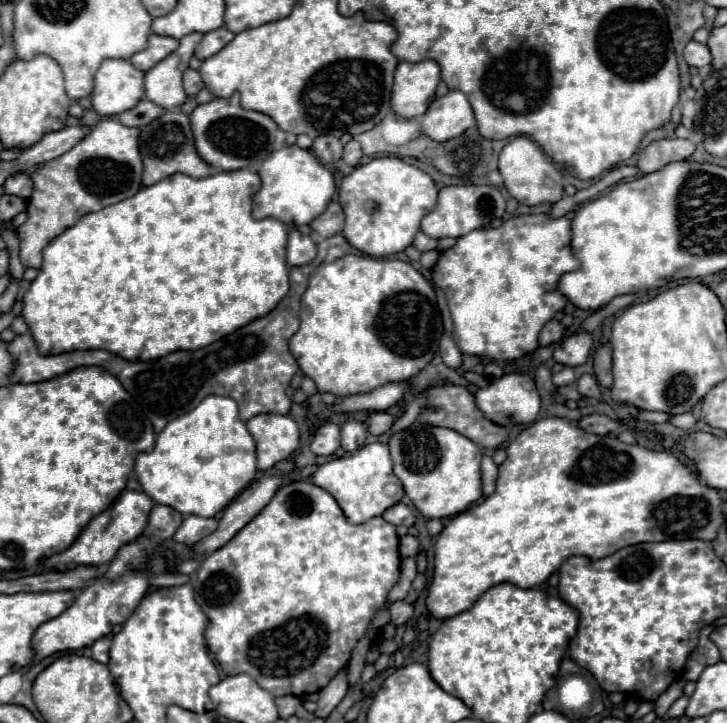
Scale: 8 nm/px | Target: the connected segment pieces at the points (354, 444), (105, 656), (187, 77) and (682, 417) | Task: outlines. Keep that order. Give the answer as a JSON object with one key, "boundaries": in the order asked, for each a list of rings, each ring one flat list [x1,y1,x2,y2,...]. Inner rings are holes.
{"boundaries":[[[347,420,341,426,341,448,345,452,355,452,365,444,367,438,367,426,359,420]],[[103,636,91,646,91,658,97,662,107,664,109,662,109,646,111,646,111,636]],[[189,68,189,70,183,74,183,86,185,86,185,92,187,92,189,96,197,96,197,92,203,88,203,80,201,80,199,72]],[[685,412,685,414,679,414,679,416,671,416,669,422,677,428,683,428,683,430,691,430,695,426,695,416,691,412]]]}

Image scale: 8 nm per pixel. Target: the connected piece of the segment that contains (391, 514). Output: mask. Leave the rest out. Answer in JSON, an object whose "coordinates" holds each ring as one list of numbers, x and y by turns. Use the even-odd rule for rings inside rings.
{"coordinates":[[399,502,399,504,391,506,391,508,387,508,387,512,383,512,383,518,385,518,387,522,395,524,395,526,399,526,399,524,413,526,413,522,415,522,413,510,411,510,407,504,403,504,403,502]]}

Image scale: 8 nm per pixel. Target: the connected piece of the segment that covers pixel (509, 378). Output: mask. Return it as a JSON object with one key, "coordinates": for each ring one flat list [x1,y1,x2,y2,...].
{"coordinates":[[527,374,501,376,501,378,493,380,491,386,479,388,477,392,475,392,475,404,479,400,477,408,483,412,483,416,487,420,491,420,493,424,499,424,503,428,513,428,513,426,521,426,521,424,533,424,537,414,539,414,539,408,541,408,541,398,539,398,539,392,535,388,535,382]]}

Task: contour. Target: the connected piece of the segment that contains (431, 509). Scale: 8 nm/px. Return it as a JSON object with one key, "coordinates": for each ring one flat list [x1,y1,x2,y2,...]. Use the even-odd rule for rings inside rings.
{"coordinates":[[415,424,389,436,393,472,401,480,405,494,427,518,447,518,463,512,481,494,481,450,475,442,451,428]]}

